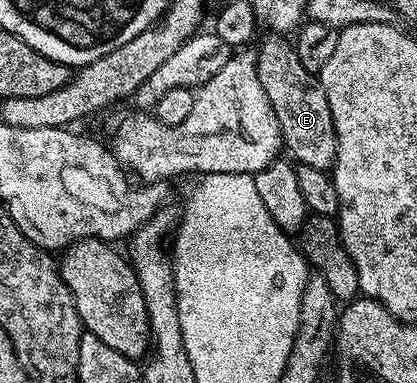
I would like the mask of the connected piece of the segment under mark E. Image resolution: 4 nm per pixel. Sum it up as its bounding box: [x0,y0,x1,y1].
[256,36,337,171]

